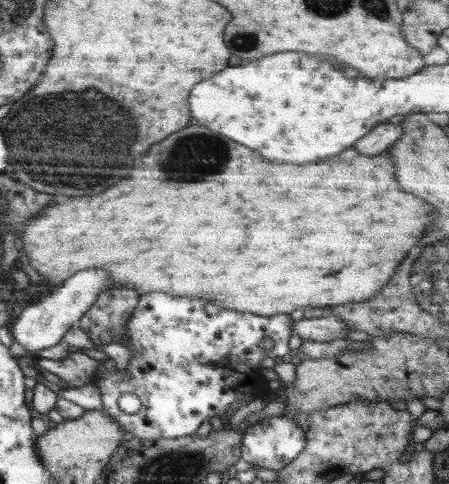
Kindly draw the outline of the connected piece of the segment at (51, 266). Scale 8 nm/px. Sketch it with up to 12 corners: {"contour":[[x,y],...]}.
{"contour":[[201,125],[16,240],[57,289],[371,299],[429,225],[389,149]]}

